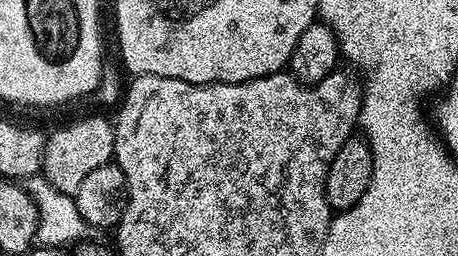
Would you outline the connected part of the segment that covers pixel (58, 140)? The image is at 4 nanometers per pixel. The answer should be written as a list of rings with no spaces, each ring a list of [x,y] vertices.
[[[87,116],[84,120],[75,120],[72,124],[67,124],[64,128],[56,130],[52,136],[46,137],[43,145],[43,167],[41,175],[52,184],[57,190],[61,190],[70,196],[75,195],[77,186],[85,182],[87,175],[92,170],[97,170],[97,166],[105,166],[112,163],[115,154],[115,125],[110,119],[103,116]]]

